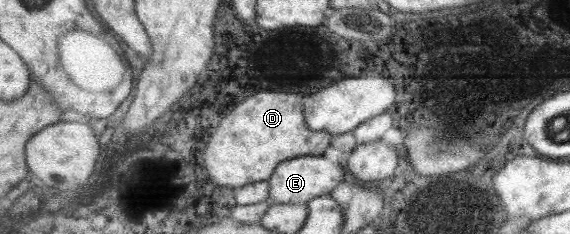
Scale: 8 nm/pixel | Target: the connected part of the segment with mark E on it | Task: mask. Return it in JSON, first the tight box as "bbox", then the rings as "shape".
{"bbox":[269,155,345,205],"shape":[[[307,155],[279,163],[273,177],[269,180],[271,183],[269,202],[271,204],[307,205],[319,196],[332,195],[335,188],[343,183],[343,176],[345,176],[345,170],[341,168],[341,164],[331,162],[324,156]]]}

